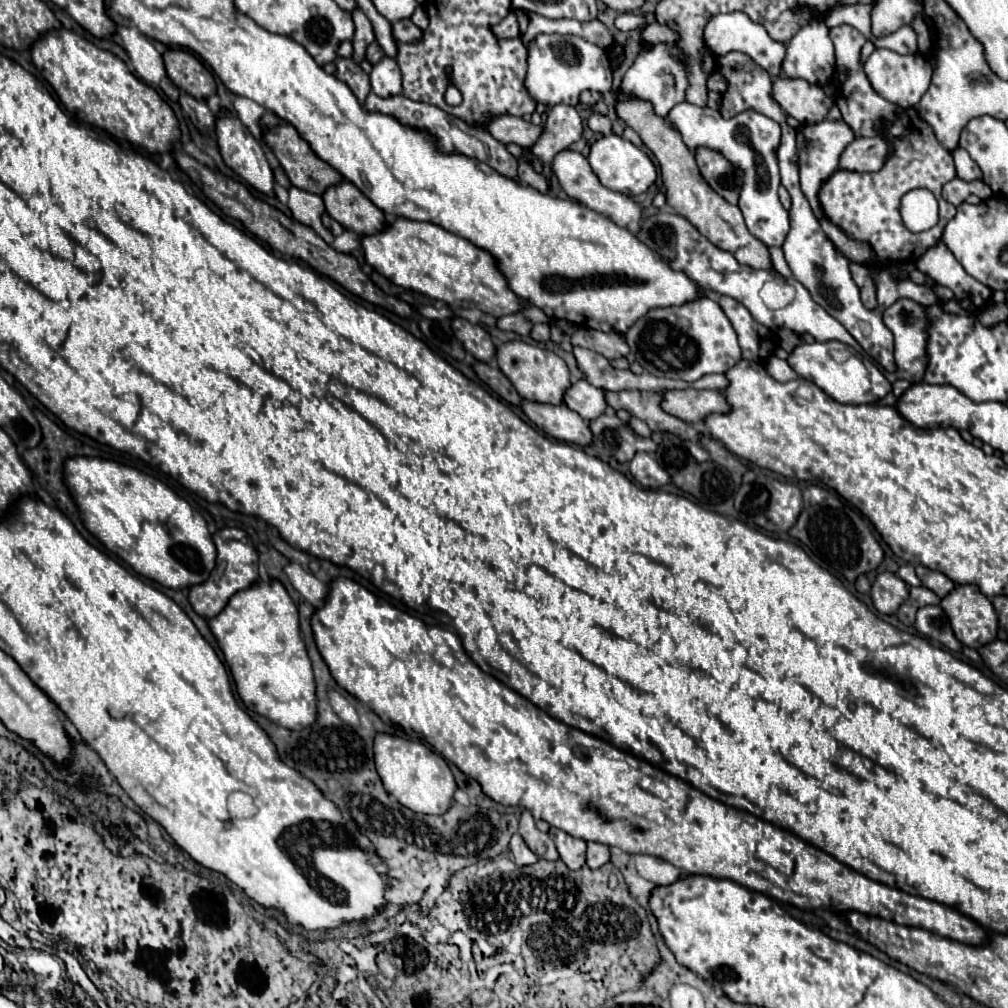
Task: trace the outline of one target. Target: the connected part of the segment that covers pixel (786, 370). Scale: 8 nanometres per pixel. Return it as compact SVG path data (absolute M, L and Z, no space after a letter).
M772 356L768 360L766 368L768 368L768 374L772 378L776 378L778 382L786 382L786 380L796 380L798 378L798 374L794 372L794 368L790 368L790 364L786 360L780 360L776 356Z

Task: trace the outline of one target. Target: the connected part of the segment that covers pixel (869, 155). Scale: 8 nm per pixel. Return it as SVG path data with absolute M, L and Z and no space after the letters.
M881 136L856 138L844 148L838 168L852 172L876 172L882 168L890 152L889 143Z

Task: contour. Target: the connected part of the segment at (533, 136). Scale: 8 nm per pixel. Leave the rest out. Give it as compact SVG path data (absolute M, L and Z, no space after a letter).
M498 116L486 126L486 130L502 144L518 144L522 148L532 148L544 132L544 126L534 126L518 116Z

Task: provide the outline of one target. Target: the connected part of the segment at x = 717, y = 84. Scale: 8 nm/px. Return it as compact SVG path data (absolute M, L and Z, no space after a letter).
M714 72L714 74L708 78L708 88L710 88L710 90L714 90L714 92L724 94L724 92L726 92L726 88L728 88L726 78L724 78L720 72Z

